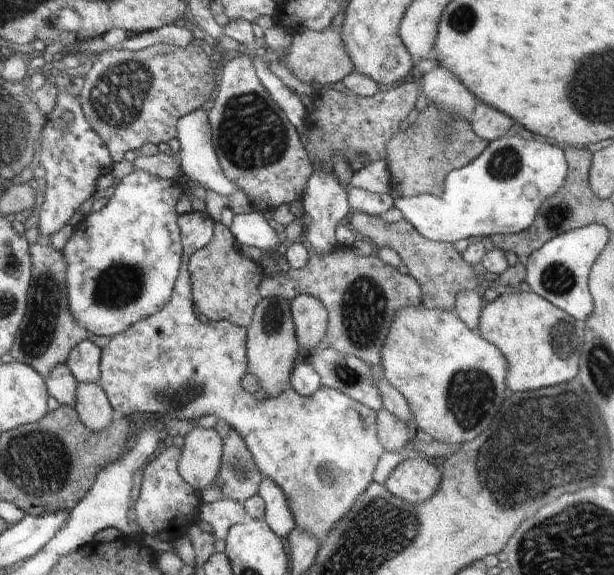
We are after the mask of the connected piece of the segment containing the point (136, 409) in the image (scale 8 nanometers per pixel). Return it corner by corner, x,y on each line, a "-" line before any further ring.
190,212
178,217
177,224
180,228
182,257
180,271
177,281
175,281
173,294
171,295
167,305
165,305
165,307
163,307
163,309
161,309
158,313
131,325
127,331
123,331
123,333
119,333
118,335
111,337
110,343
107,343
107,345
102,348
100,356
99,383
107,397
107,400
109,401
109,404
111,405
111,408
117,415
124,416
131,413
147,412
159,413
159,415
162,415
167,420
179,419
189,421
194,420
195,418
198,420
204,416
214,415
217,419
228,423
229,426
231,426
231,429
235,429
235,431
243,437
243,441
245,441
247,449
249,449
249,453
251,453
251,457
253,457
253,461
255,461
255,465
257,465
257,469
259,469
259,473
261,473
264,478
272,480
277,487
285,493
285,497
287,497
287,505
289,505
289,509
291,509
291,517
295,519
295,525
299,527
299,529
303,529
303,531
307,531
307,533
315,535
315,539
321,543
321,541
325,541
325,539
327,539
327,533
333,529
333,525
341,523
343,517
351,511
351,507
353,507
359,499
359,495
361,495
361,493
369,487
370,483
373,482
375,467
379,464
384,453
383,445
379,442
376,431
377,412
365,405
362,405
361,403
358,403
357,401
354,401
351,397
345,395
345,393
341,393
341,391
332,389
331,387
325,387
325,385
321,385
319,390
315,391
315,393
311,393
311,395
299,395
295,389
285,389
284,391
281,391
277,397
267,398
265,400
262,399
261,401
256,399
253,393
249,393
249,391
243,389
241,381
248,373
248,360
246,353
247,329
231,324
226,320
203,324
199,321
199,319
197,319
197,317
195,317
195,311
193,311
193,287
191,286
192,280
189,278
188,260
189,257
197,251
197,249
205,247
205,245
208,245
209,241
213,239
214,223
215,222
207,215
206,212

